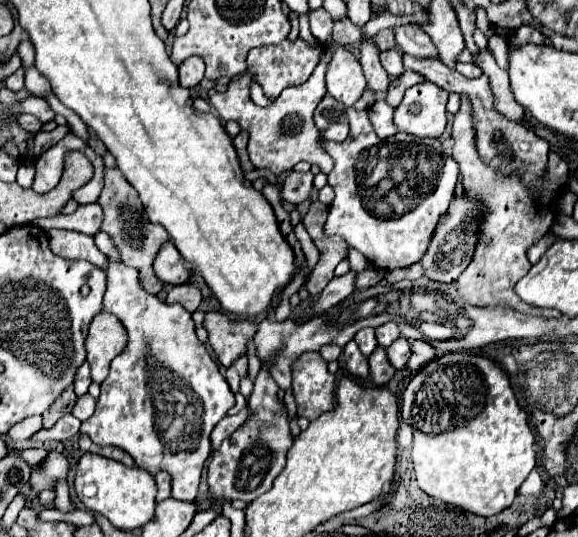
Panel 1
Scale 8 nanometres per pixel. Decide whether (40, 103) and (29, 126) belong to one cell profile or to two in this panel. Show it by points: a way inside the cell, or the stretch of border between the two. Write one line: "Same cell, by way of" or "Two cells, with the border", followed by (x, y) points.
Two cells, with the border (23, 113), (33, 114), (34, 116), (36, 116), (36, 118), (38, 118), (38, 120), (40, 120), (40, 122), (43, 123)

